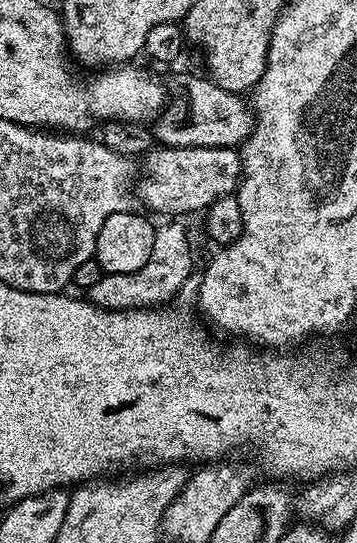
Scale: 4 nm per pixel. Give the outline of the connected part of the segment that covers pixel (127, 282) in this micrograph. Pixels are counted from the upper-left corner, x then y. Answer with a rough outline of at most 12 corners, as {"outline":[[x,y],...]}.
{"outline":[[182,221],[155,231],[137,272],[104,273],[89,291],[102,310],[165,304],[191,274]]}

